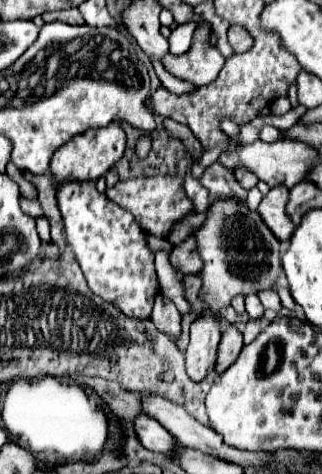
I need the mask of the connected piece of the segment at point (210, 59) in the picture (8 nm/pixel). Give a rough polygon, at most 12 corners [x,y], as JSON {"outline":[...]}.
{"outline":[[200,21],[190,51],[161,60],[174,77],[212,83],[224,57],[212,45],[212,25]]}

